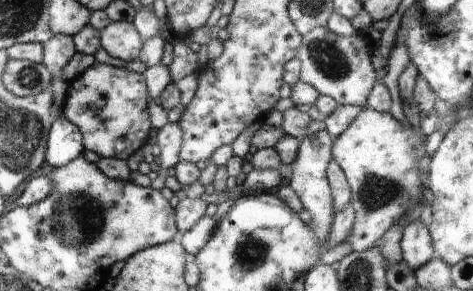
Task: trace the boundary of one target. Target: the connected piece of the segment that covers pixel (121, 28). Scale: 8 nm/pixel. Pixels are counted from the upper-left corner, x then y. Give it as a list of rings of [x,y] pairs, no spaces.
[[[127,21],[110,22],[101,31],[101,47],[112,57],[124,61],[137,60],[143,41],[133,23]]]

